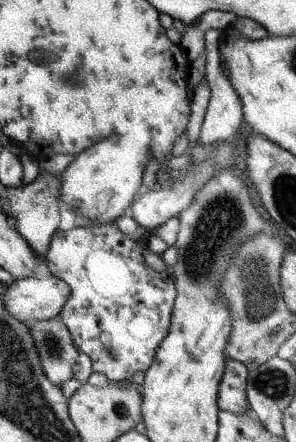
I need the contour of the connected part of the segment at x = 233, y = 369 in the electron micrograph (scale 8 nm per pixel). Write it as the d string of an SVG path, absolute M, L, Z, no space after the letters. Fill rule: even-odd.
M226 358L215 399L219 410L237 414L249 411L244 393L247 372L243 363Z

